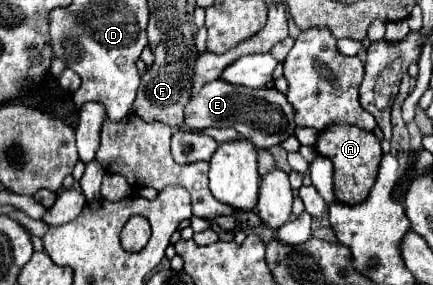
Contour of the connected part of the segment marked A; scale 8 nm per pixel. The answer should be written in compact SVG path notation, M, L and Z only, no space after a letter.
M333 124L333 128L325 128L319 132L315 142L317 154L329 158L333 162L333 184L335 184L335 198L341 204L361 204L367 196L371 186L375 184L379 162L383 156L381 144L373 132L365 132L363 128L351 124Z

